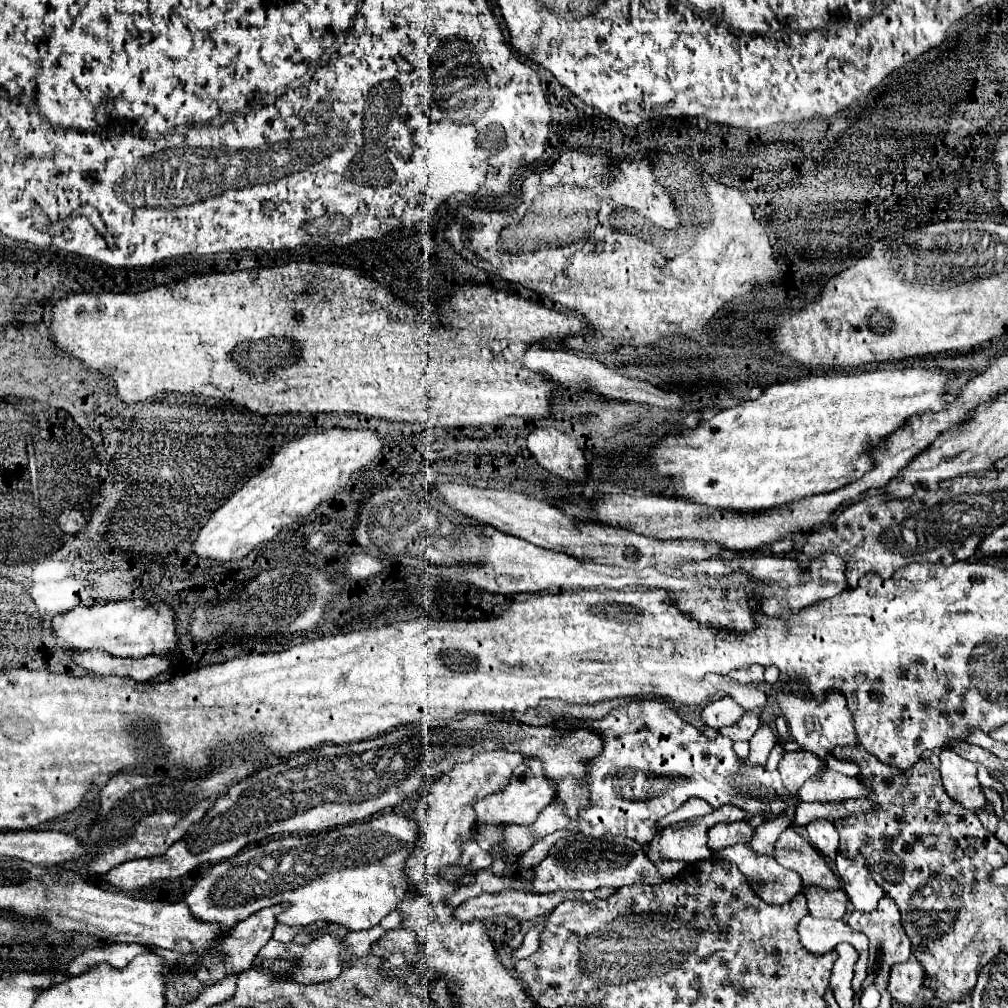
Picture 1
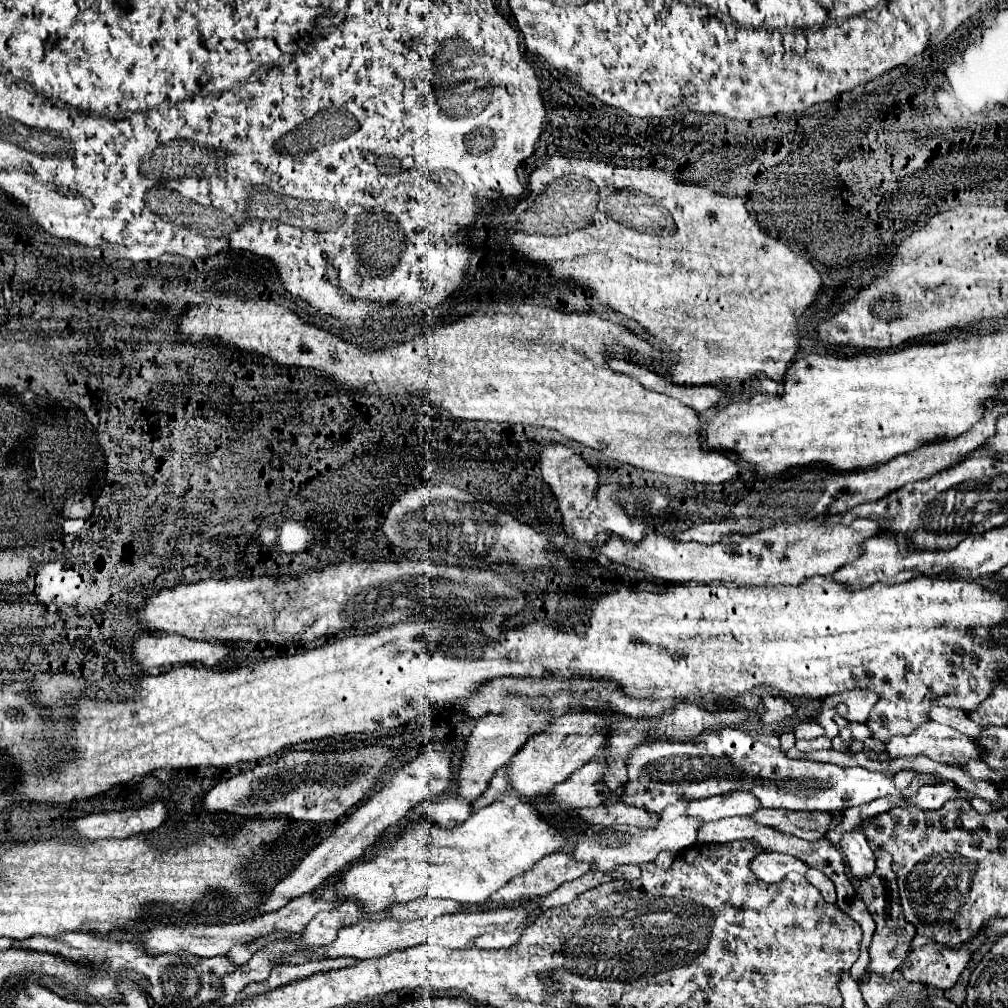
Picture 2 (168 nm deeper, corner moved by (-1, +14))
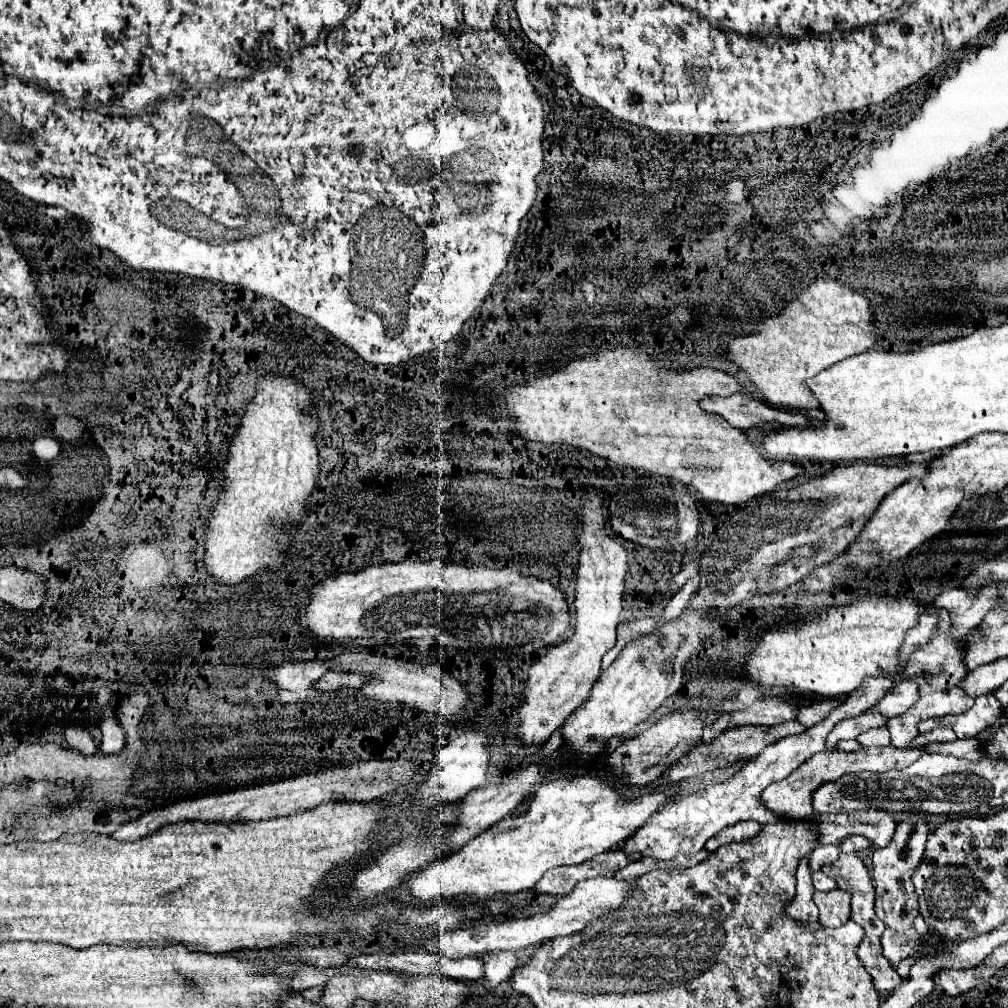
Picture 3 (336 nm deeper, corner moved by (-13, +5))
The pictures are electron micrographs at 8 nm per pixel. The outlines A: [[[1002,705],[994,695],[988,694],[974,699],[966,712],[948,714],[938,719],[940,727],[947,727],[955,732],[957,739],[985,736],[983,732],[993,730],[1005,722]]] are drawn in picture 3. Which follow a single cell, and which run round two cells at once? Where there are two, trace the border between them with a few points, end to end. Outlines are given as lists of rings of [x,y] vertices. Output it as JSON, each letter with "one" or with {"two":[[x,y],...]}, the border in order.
{"A":"one"}

